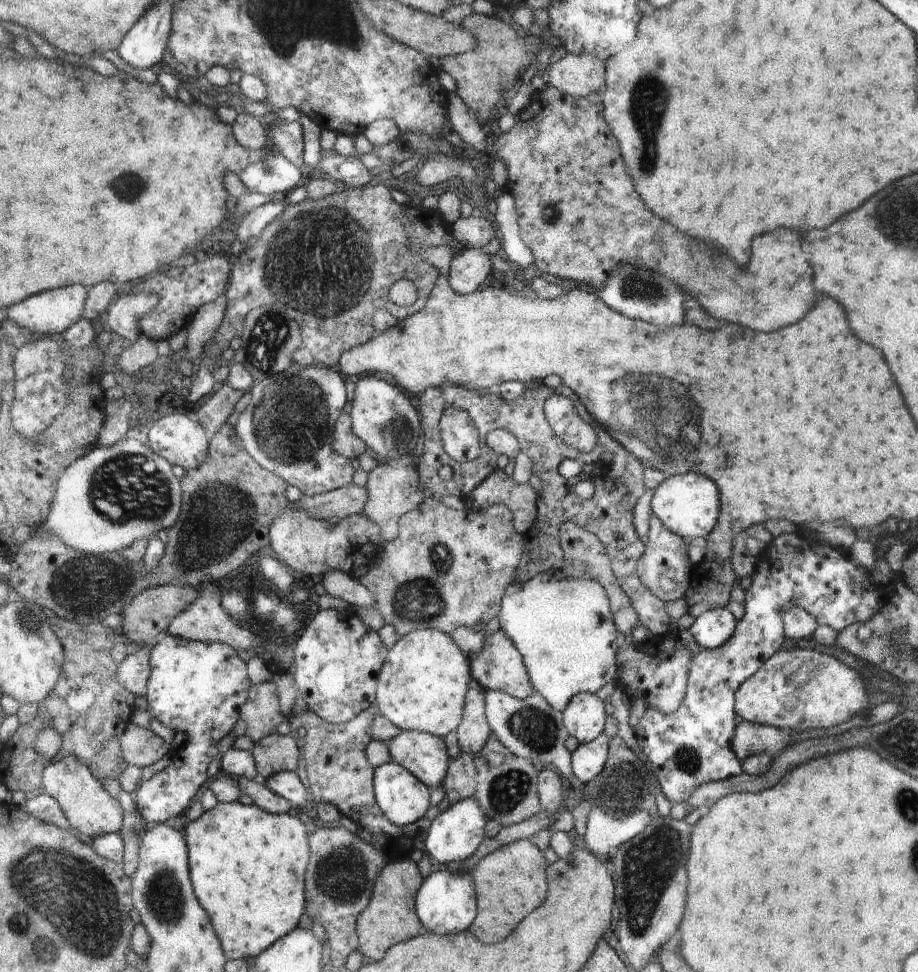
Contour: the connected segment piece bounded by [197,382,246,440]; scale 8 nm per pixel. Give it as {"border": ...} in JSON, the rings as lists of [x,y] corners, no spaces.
{"border":[[[225,382],[219,386],[218,391],[211,399],[200,406],[197,411],[198,420],[207,429],[210,440],[223,430],[223,426],[236,412],[238,403],[245,394],[245,391],[235,389],[230,383]]]}

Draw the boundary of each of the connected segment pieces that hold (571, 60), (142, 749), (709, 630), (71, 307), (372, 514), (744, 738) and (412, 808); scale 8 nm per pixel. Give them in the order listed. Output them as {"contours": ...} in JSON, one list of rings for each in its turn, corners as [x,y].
{"contours":[[[[571,55],[549,66],[545,74],[550,86],[566,95],[585,97],[604,89],[605,62],[590,55]]],[[[133,723],[123,736],[123,751],[126,760],[141,768],[160,762],[172,750],[170,743],[158,736],[156,732]]],[[[717,608],[697,616],[689,628],[694,640],[706,649],[722,647],[735,634],[738,621],[729,610]]],[[[76,284],[76,286],[64,288],[64,290],[50,290],[50,292],[24,300],[24,304],[14,306],[8,312],[8,318],[29,328],[37,337],[58,337],[60,334],[64,335],[67,330],[84,318],[88,296],[90,296],[90,288],[86,288],[84,284]]],[[[410,455],[401,456],[399,459],[385,460],[368,473],[365,486],[368,491],[368,500],[364,505],[363,514],[368,516],[370,520],[376,520],[376,524],[379,524],[382,543],[394,540],[399,535],[400,518],[410,511],[414,511],[422,503],[422,485],[422,481],[419,480],[417,464],[414,464],[414,458]]],[[[741,720],[732,740],[732,748],[740,760],[760,753],[769,754],[774,758],[794,742],[795,734],[792,730],[778,730],[773,726]]],[[[388,761],[374,770],[375,799],[379,803],[384,816],[396,826],[402,827],[405,824],[412,824],[420,820],[426,810],[430,808],[430,792],[424,786],[423,781],[413,773],[408,772],[403,765]]]]}

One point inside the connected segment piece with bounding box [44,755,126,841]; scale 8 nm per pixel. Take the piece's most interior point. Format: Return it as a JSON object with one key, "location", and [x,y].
{"location":[93,811]}

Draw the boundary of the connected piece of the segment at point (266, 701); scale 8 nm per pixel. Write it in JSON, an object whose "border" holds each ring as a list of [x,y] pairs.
{"border":[[[271,680],[252,683],[250,698],[243,708],[242,718],[232,733],[237,738],[248,736],[257,743],[265,736],[276,733],[276,728],[288,719],[280,708],[279,692],[275,684]]]}

